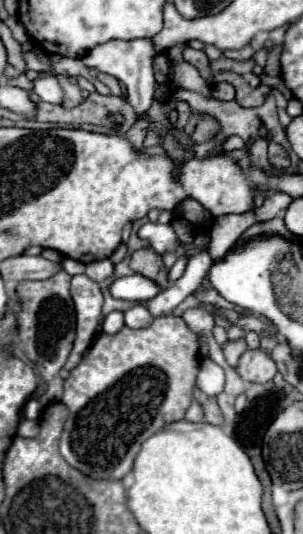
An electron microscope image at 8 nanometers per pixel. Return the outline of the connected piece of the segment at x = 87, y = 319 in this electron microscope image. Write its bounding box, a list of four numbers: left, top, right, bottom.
[65,274,103,370]

